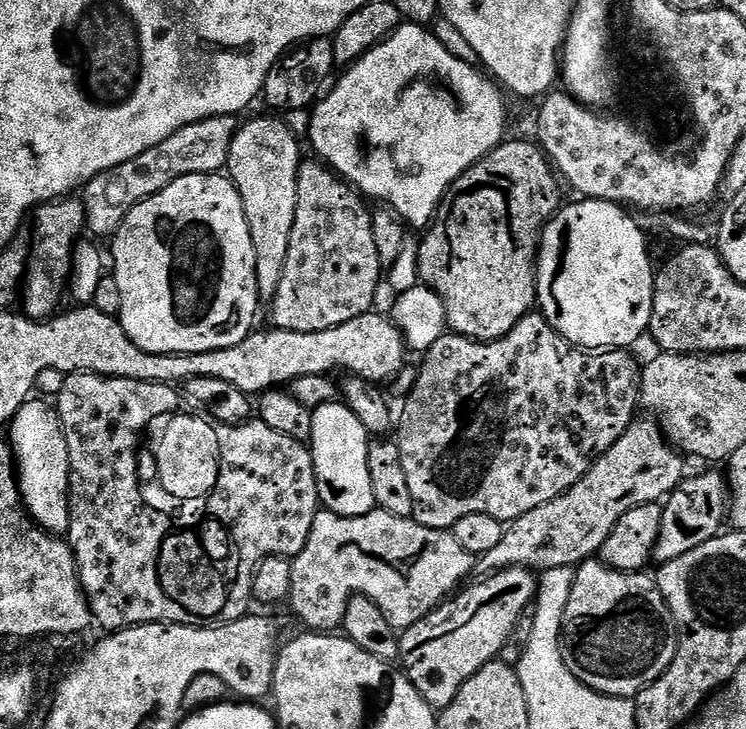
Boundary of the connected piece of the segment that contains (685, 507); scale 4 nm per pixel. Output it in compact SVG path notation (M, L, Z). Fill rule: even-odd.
M716 472L691 476L681 480L680 485L673 492L669 492L663 501L664 513L652 551L652 560L657 565L674 562L674 558L682 558L694 546L702 546L702 542L710 542L714 537L721 535L725 527L730 507L730 493L725 477Z

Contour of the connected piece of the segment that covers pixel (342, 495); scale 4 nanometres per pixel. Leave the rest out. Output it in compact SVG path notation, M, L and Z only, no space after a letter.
M345 403L320 405L312 412L310 451L320 503L327 511L339 516L365 516L376 508L374 486L370 486L369 443L369 432Z

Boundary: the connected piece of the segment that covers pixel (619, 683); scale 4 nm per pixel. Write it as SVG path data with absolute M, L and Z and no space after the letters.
M599 559L585 560L576 568L576 577L566 605L562 651L564 665L588 688L603 692L605 696L635 697L648 684L670 666L676 653L678 632L660 593L657 581L647 576L647 571L620 572Z

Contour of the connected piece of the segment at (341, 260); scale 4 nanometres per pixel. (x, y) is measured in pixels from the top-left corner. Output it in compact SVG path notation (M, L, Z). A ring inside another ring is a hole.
M304 162L300 165L290 250L286 250L286 266L282 266L282 278L278 282L276 295L270 300L272 320L276 323L273 325L287 332L330 330L330 326L342 326L342 322L350 322L350 318L373 311L376 287L380 282L382 284L382 267L372 229L373 213L364 209L365 201L331 168L320 162L315 163Z

